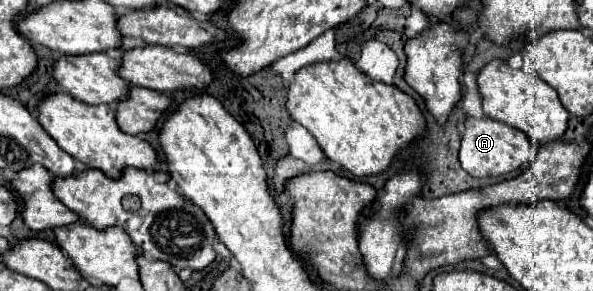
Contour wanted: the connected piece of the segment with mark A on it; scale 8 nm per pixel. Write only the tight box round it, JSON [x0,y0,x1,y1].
[460,118,536,178]

